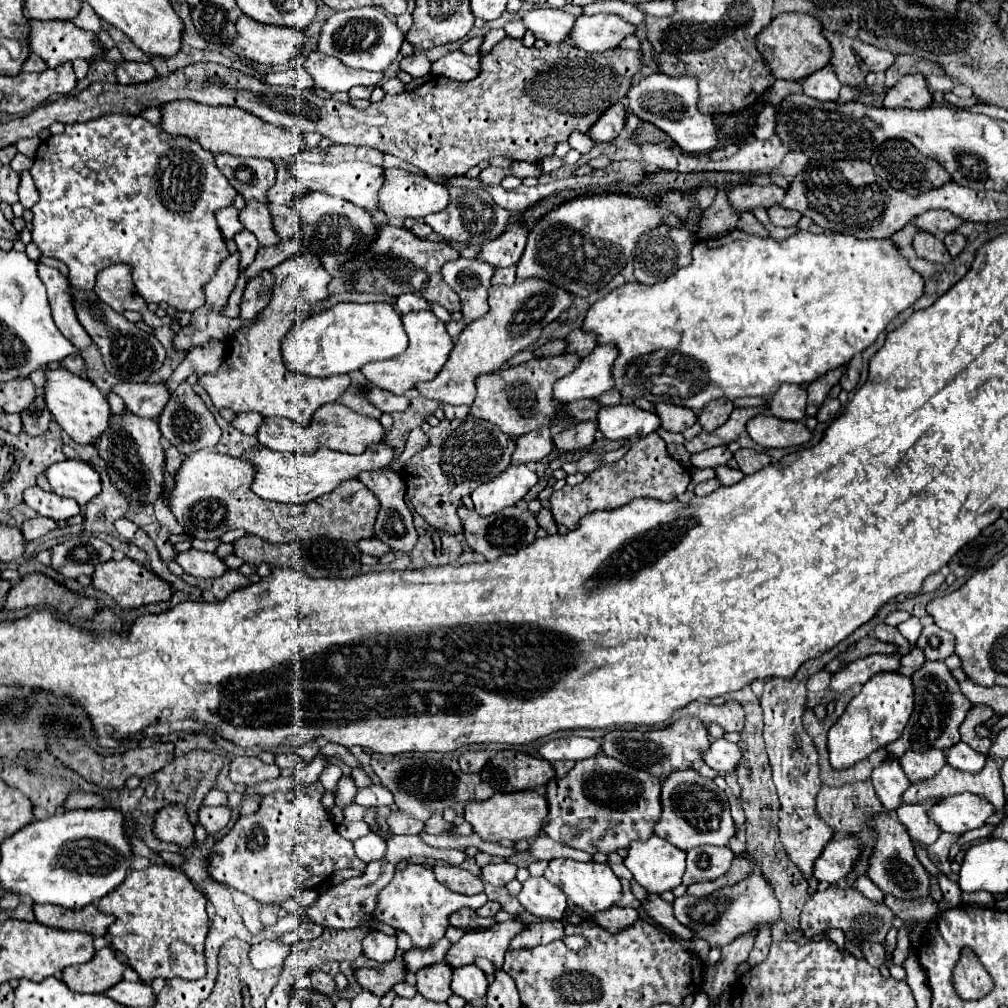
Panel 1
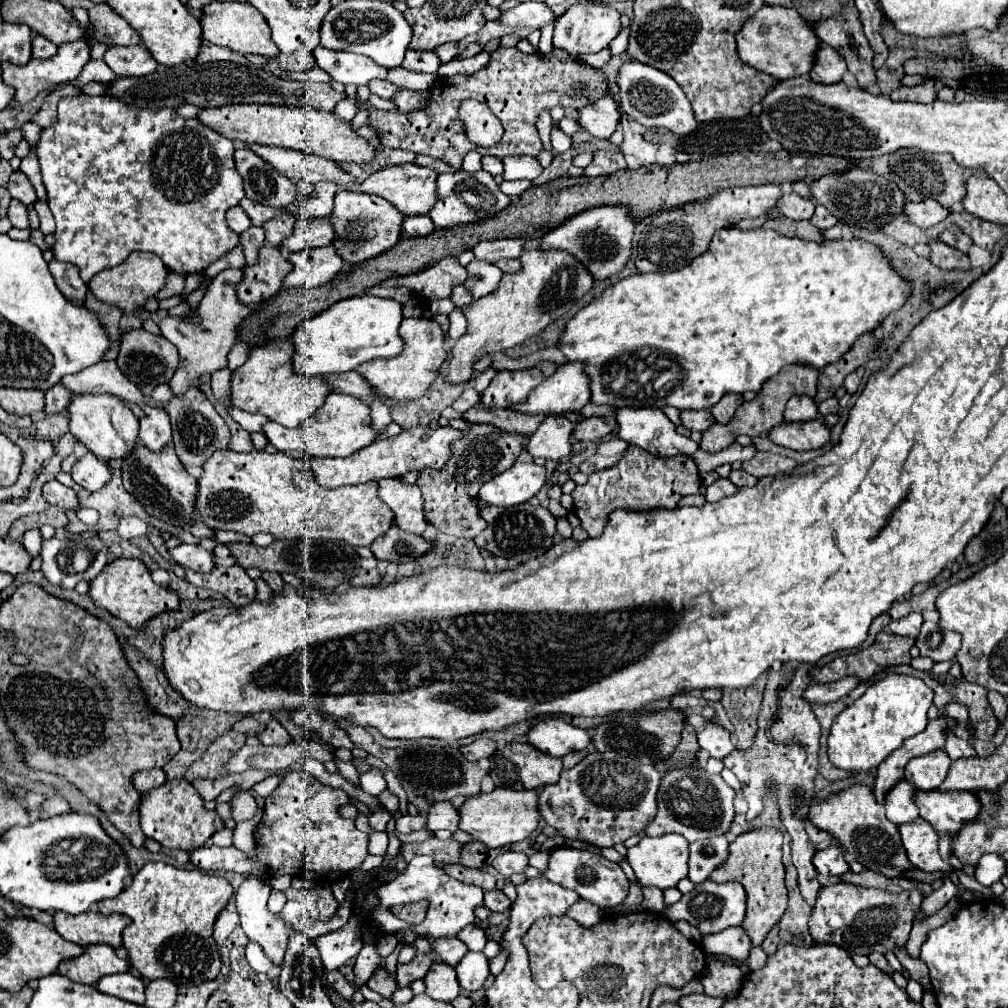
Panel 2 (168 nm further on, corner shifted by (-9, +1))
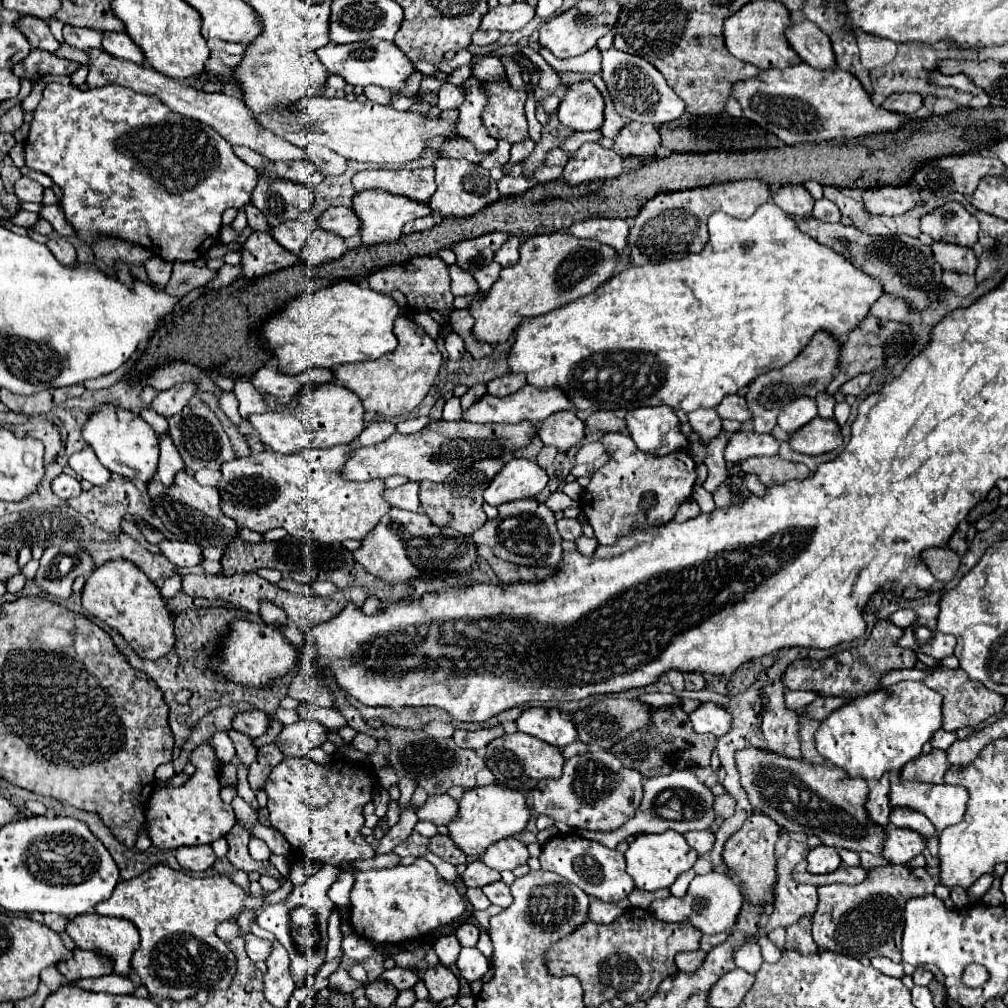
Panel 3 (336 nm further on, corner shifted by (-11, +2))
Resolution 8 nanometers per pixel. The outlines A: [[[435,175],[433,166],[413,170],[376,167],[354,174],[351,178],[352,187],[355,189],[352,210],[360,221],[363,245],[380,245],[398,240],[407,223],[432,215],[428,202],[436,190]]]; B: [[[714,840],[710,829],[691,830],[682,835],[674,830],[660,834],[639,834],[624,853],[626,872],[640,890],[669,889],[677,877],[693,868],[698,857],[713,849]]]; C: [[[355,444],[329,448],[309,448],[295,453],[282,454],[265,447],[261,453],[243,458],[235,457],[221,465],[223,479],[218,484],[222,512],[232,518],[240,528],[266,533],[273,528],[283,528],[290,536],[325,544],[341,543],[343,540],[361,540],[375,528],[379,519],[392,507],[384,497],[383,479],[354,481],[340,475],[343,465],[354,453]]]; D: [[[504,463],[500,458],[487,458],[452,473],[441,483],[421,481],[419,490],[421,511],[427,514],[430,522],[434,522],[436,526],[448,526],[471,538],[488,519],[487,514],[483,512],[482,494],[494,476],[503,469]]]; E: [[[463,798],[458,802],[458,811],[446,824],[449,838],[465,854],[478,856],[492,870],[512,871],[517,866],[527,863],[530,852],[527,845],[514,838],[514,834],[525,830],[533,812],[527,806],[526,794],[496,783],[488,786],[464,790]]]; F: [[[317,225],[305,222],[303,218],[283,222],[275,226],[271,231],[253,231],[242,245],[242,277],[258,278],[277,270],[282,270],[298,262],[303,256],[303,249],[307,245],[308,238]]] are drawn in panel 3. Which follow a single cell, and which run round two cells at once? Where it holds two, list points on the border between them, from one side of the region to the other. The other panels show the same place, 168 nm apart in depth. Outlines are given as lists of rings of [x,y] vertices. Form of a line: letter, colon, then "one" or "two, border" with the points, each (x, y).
A: two, border (355, 193), (364, 189), (377, 188), (427, 204)
B: two, border (682, 835), (690, 846), (698, 856)
C: one
D: one
E: two, border (512, 837), (503, 837), (494, 841), (481, 857)
F: two, border (270, 231), (269, 233), (276, 241), (299, 258)

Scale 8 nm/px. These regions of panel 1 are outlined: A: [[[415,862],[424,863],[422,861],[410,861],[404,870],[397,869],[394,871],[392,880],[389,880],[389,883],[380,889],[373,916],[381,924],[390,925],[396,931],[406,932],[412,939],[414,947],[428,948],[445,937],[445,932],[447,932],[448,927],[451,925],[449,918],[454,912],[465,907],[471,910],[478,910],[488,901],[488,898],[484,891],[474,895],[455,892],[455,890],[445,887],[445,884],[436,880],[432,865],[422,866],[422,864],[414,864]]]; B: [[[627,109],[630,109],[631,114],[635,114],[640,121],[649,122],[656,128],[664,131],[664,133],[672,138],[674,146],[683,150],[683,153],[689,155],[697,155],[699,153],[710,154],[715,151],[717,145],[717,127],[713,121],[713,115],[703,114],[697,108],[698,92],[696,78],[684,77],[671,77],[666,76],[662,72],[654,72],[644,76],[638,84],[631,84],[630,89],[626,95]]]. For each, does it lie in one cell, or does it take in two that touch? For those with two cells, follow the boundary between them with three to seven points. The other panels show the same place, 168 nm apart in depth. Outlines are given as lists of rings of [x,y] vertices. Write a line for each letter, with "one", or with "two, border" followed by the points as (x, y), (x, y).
A: one
B: one

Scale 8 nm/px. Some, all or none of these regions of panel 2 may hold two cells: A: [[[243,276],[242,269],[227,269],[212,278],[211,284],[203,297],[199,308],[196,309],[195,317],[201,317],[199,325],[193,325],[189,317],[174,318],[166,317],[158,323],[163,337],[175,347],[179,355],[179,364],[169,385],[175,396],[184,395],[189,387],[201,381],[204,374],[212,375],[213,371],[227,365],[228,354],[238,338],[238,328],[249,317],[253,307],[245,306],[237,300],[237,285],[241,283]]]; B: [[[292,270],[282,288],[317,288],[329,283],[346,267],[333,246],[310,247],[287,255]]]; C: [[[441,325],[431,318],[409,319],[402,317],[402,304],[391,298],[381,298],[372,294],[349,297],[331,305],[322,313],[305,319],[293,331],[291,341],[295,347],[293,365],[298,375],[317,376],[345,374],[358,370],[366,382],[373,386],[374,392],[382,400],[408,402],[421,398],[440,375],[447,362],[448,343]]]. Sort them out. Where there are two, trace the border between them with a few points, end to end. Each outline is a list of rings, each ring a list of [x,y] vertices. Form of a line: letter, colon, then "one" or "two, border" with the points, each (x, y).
A: one
B: one
C: two, border (403, 318), (399, 334), (404, 346), (400, 352), (392, 357), (368, 360), (358, 369)

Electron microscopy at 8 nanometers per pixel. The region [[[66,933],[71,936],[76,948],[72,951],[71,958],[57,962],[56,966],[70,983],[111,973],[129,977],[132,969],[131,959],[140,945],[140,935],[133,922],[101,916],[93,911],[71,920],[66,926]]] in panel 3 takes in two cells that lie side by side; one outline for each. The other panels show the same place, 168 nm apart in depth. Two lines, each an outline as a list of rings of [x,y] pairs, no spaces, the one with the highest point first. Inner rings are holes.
[[[93,911],[93,913],[82,914],[71,920],[66,926],[66,933],[71,936],[76,948],[97,952],[104,959],[108,959],[112,963],[112,974],[129,977],[132,969],[131,959],[140,945],[140,935],[133,922],[101,916]]]
[[[75,948],[71,958],[57,962],[56,966],[70,983],[112,973],[112,963],[108,959],[104,959],[97,952],[81,948]]]

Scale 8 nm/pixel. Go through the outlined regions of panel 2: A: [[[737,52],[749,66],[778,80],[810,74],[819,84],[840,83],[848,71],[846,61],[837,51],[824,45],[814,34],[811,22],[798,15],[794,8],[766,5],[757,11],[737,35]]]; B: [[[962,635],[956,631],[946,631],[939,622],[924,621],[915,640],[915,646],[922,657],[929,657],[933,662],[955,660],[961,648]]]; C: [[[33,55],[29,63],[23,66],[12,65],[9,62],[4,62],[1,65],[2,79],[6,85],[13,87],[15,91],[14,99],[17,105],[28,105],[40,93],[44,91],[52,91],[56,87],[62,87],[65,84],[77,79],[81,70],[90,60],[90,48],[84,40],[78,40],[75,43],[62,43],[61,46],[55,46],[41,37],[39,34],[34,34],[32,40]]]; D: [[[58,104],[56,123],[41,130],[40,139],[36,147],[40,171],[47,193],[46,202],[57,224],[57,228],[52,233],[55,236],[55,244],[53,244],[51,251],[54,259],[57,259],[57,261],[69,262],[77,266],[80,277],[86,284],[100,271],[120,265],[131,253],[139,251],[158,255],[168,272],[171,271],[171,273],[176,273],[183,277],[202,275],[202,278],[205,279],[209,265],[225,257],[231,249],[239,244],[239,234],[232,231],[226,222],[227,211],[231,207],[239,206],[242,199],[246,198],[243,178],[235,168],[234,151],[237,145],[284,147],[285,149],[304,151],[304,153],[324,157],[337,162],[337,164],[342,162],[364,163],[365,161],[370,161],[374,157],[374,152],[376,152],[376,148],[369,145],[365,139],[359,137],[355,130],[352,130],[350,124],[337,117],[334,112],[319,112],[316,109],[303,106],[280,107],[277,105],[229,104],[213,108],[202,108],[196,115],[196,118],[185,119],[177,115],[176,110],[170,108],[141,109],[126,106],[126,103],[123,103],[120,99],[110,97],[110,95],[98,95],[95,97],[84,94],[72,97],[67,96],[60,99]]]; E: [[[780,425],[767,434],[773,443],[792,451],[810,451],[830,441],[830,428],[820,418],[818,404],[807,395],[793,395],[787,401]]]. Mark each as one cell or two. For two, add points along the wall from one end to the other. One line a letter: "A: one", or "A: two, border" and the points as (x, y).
A: two, border (822, 44), (817, 49), (816, 60), (810, 73)
B: one
C: two, border (58, 46), (56, 52), (48, 58), (33, 58)
D: two, border (196, 118), (206, 126), (224, 135), (236, 145)
E: two, border (819, 418), (801, 421), (784, 422)

